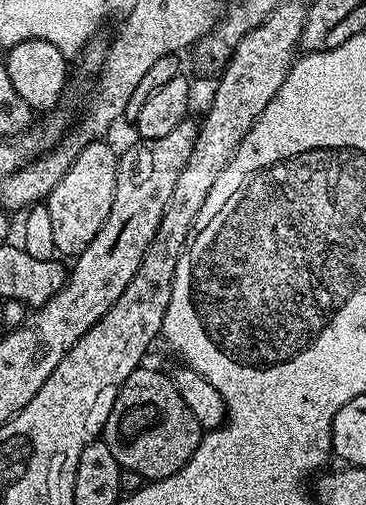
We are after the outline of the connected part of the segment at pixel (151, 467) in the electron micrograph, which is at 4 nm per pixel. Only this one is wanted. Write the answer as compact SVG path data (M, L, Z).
M147 367L135 368L133 374L125 378L117 402L113 402L113 410L109 410L101 439L113 450L113 458L117 458L120 468L137 470L144 481L150 482L177 474L177 470L189 462L199 445L201 429L189 406L181 402L181 394L177 394L170 375Z

